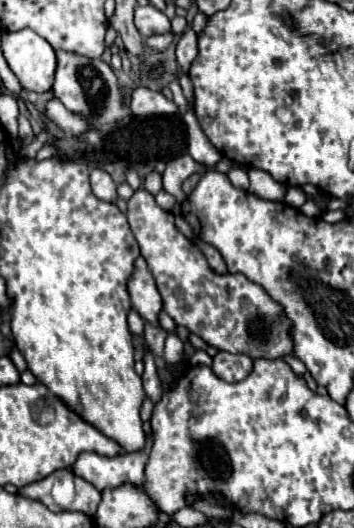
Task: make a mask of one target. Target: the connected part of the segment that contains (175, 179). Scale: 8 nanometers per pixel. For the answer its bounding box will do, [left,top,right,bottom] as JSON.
[162,154,202,204]

